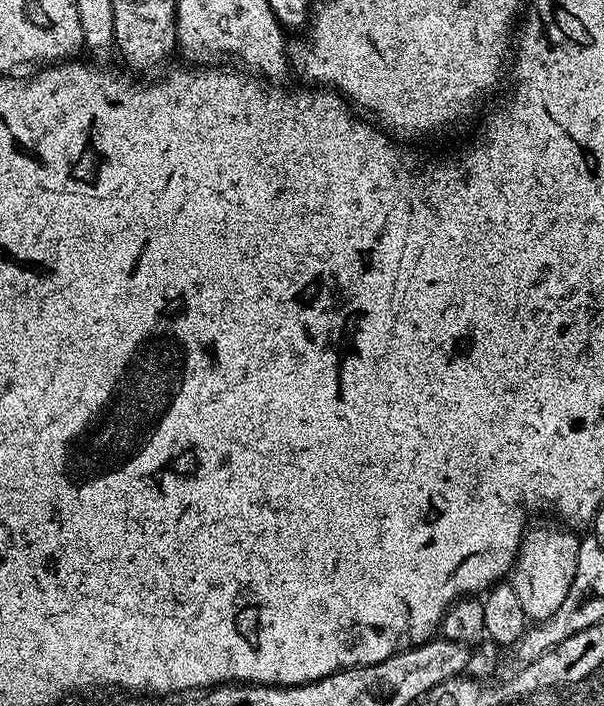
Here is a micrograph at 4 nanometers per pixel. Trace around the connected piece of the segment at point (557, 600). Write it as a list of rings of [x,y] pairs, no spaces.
[[[567,527],[532,528],[524,533],[524,540],[519,544],[520,553],[510,573],[510,582],[514,590],[518,590],[518,599],[522,601],[522,610],[529,621],[539,622],[550,618],[570,591],[570,582],[574,582],[576,569],[576,552],[580,548],[580,540],[575,531]]]

